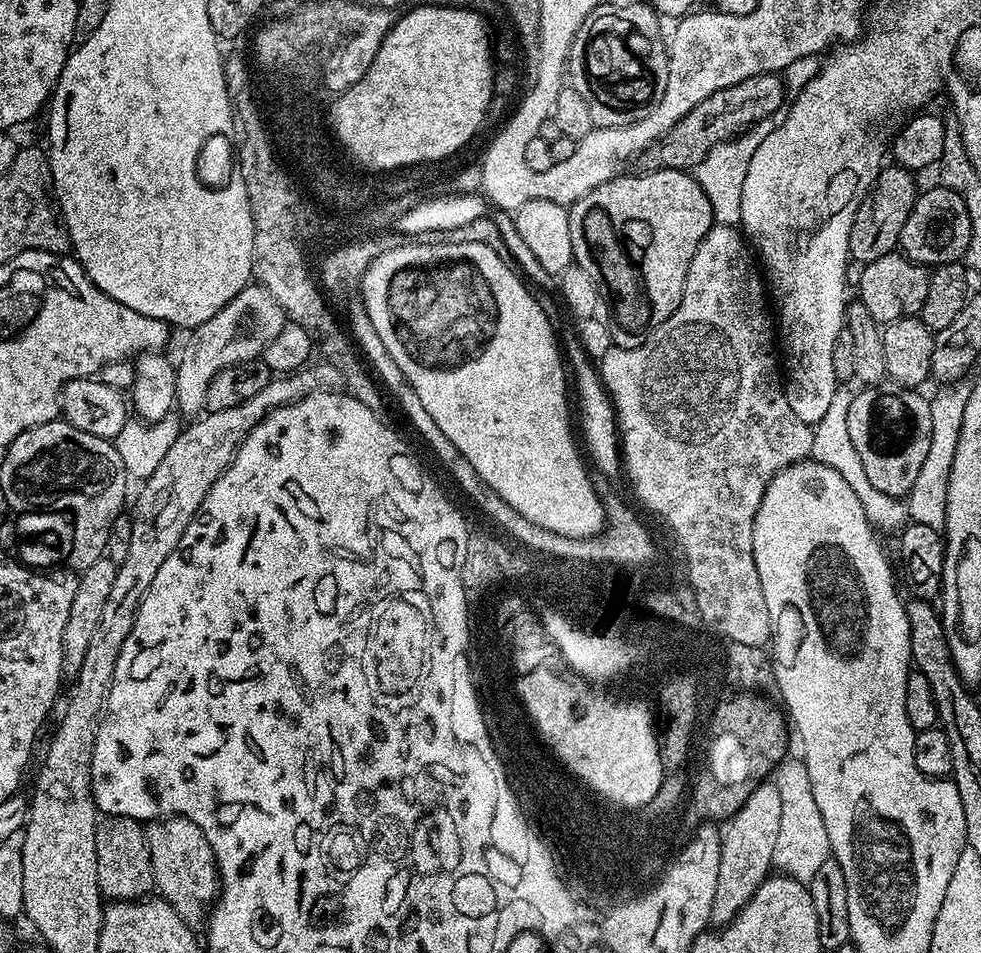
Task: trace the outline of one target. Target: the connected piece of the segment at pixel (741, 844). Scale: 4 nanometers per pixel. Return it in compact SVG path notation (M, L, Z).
M763 782L746 798L746 802L719 829L720 861L718 886L714 886L714 906L711 923L716 926L729 924L743 910L750 898L759 890L773 871L772 855L778 840L782 801L775 782Z

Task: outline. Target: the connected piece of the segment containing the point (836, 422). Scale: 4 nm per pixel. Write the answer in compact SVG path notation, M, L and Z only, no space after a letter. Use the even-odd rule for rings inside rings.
M848 386L837 387L834 398L830 398L830 407L826 409L825 416L812 429L814 442L811 459L818 460L821 464L829 464L838 474L842 474L842 478L846 478L846 482L850 482L850 490L858 494L858 502L862 502L862 510L873 528L877 530L892 528L905 519L906 508L899 499L882 494L882 490L874 490L870 486L870 478L866 478L862 458L858 458L858 450L854 450L854 442L850 442L850 430L846 430L846 414L853 395L853 389L848 389Z

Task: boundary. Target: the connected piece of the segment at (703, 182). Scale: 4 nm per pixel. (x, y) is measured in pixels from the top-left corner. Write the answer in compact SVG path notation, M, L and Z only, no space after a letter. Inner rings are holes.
M776 109L772 115L753 124L746 133L741 133L732 140L712 147L706 158L694 169L696 181L710 202L713 223L732 227L739 225L742 208L742 182L746 180L747 167L750 166L750 161L754 158L758 146L782 124L786 116L785 109Z

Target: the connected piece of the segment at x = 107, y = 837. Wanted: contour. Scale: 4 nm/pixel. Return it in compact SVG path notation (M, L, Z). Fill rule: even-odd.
M109 815L107 819L101 819L96 825L96 861L101 897L147 897L153 891L154 885L150 850L144 837L145 825L139 824L136 816Z

